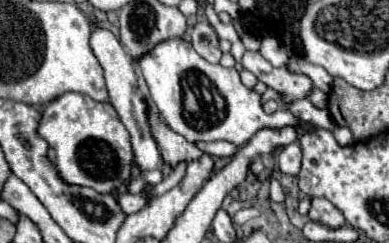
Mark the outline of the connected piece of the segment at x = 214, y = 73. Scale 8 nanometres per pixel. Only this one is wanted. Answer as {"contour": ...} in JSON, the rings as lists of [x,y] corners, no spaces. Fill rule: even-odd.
{"contour":[[[184,38],[156,44],[146,56],[140,56],[136,64],[162,118],[188,142],[226,140],[236,146],[244,146],[262,128],[280,130],[290,126],[298,132],[298,136],[316,130],[310,122],[300,120],[286,108],[278,108],[274,114],[266,114],[260,104],[260,94],[246,88],[234,68],[222,68],[220,64],[204,60]]]}

